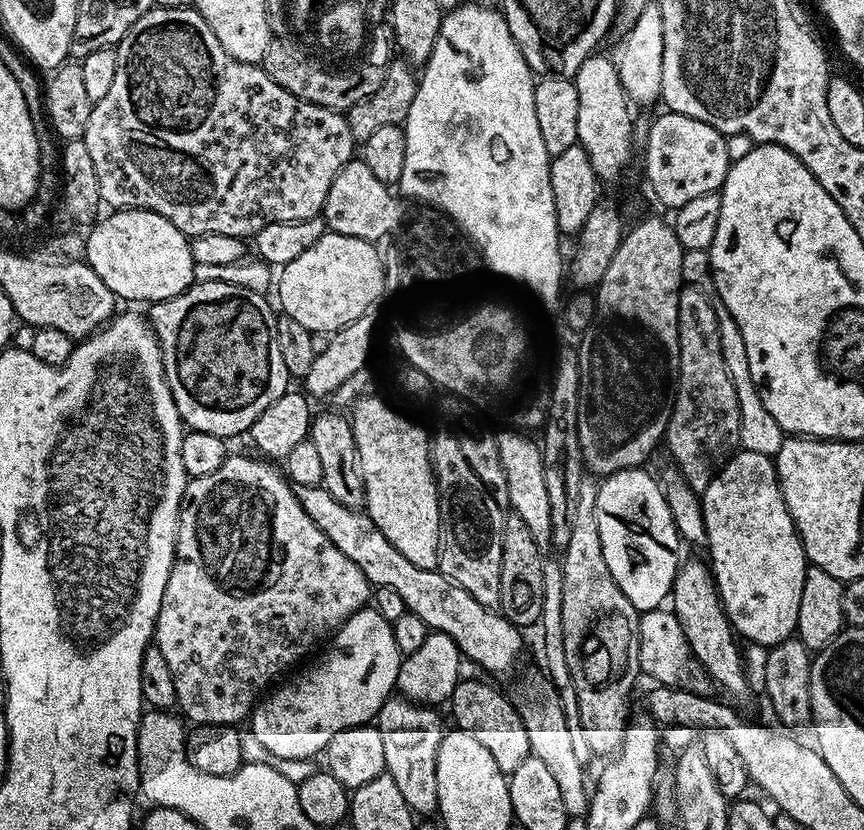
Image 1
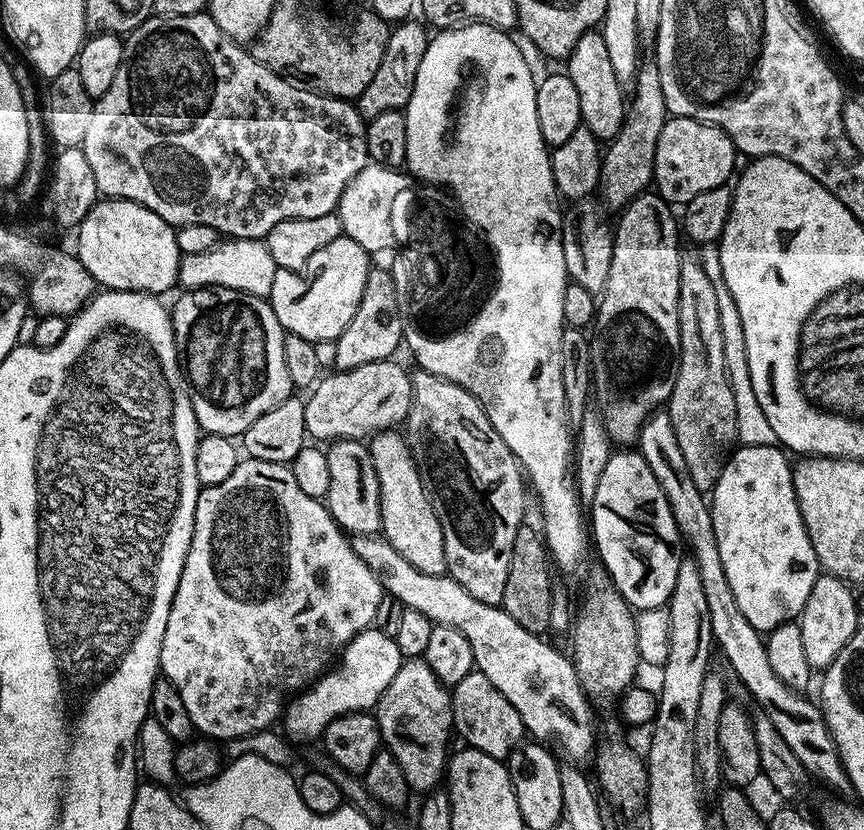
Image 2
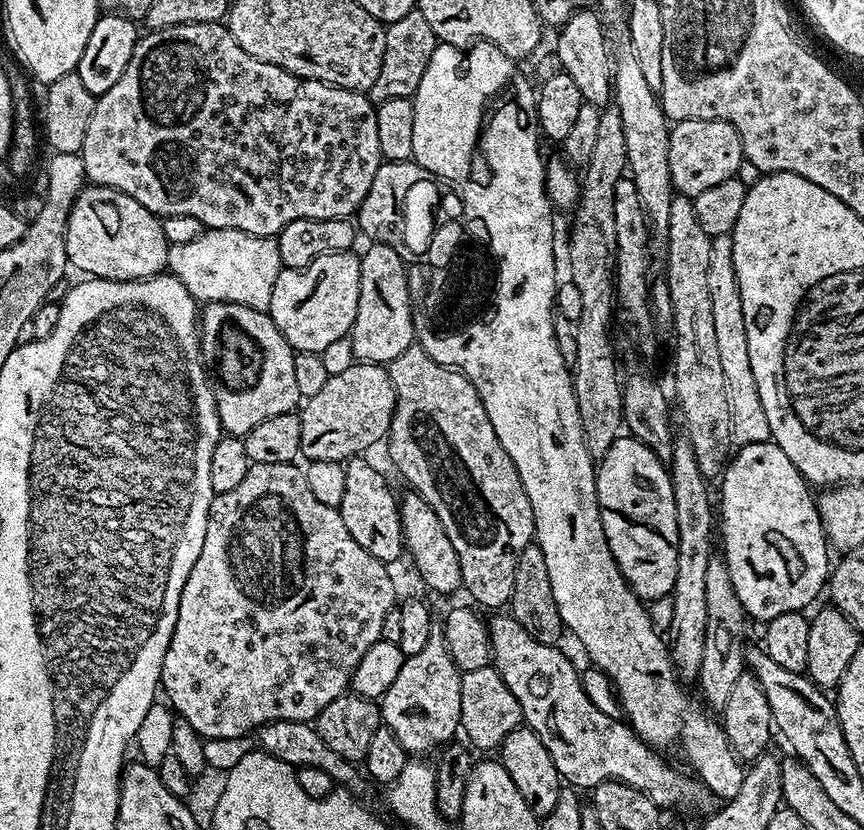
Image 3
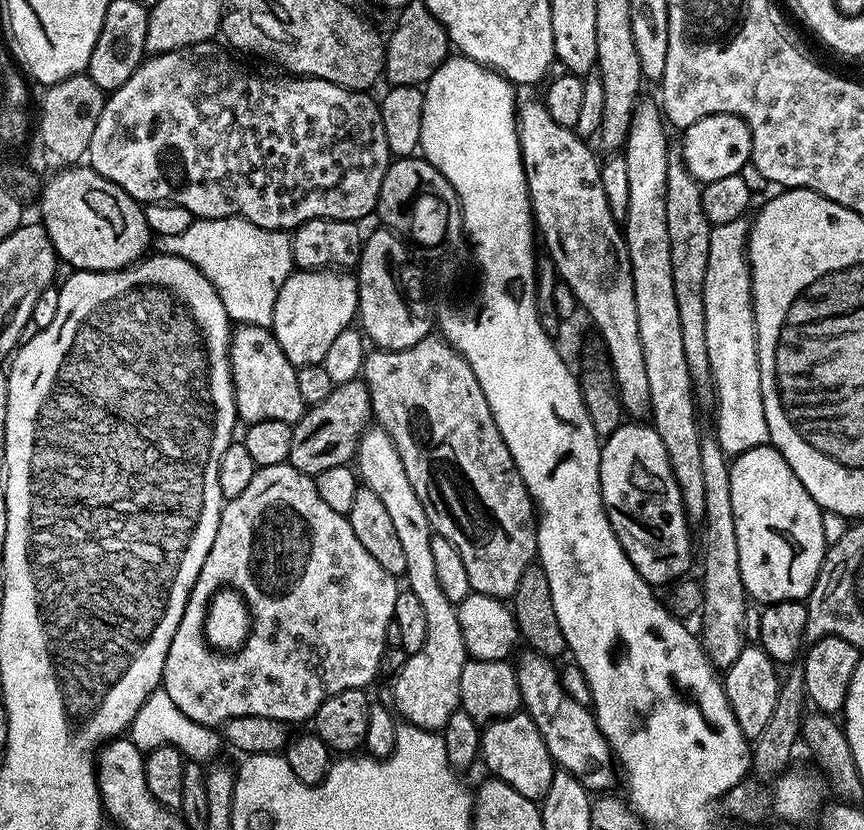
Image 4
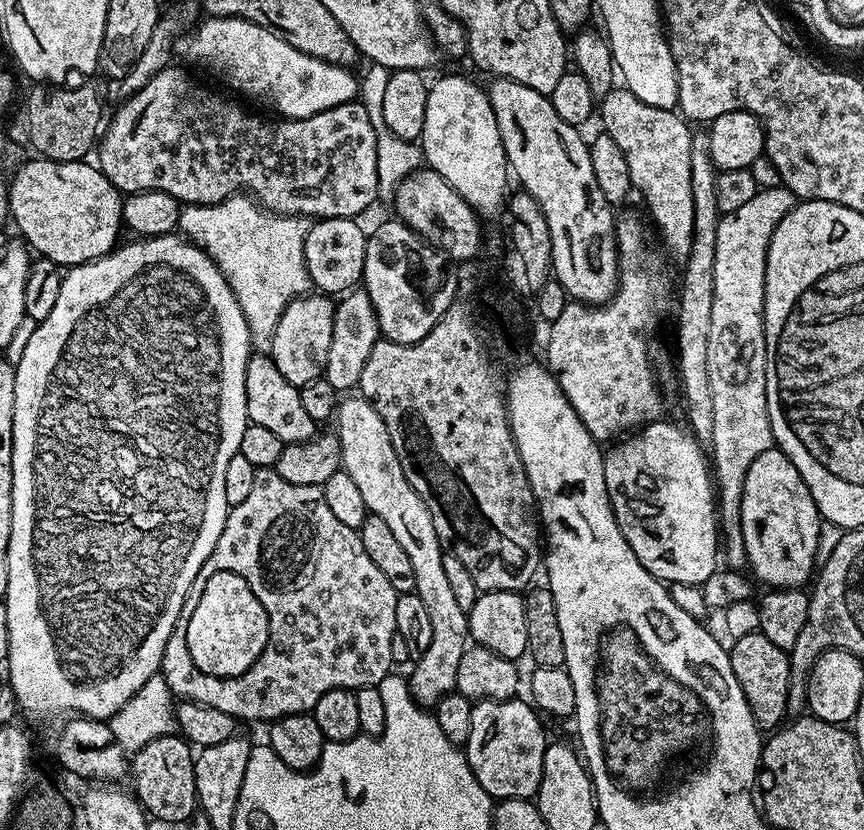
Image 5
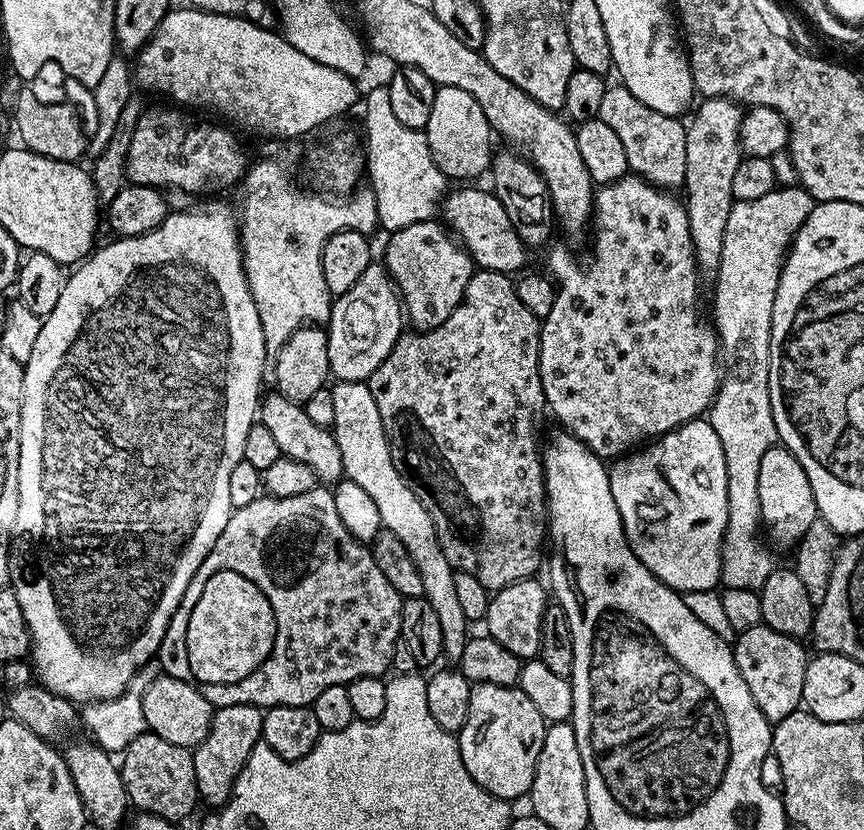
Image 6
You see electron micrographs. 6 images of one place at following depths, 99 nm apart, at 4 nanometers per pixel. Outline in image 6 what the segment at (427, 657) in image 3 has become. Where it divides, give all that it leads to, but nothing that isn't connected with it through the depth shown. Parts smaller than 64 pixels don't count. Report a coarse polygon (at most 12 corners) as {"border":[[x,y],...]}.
{"border":[[333,383],[344,476],[410,550],[444,656],[470,638],[454,569],[426,506],[394,466],[367,383]]}

